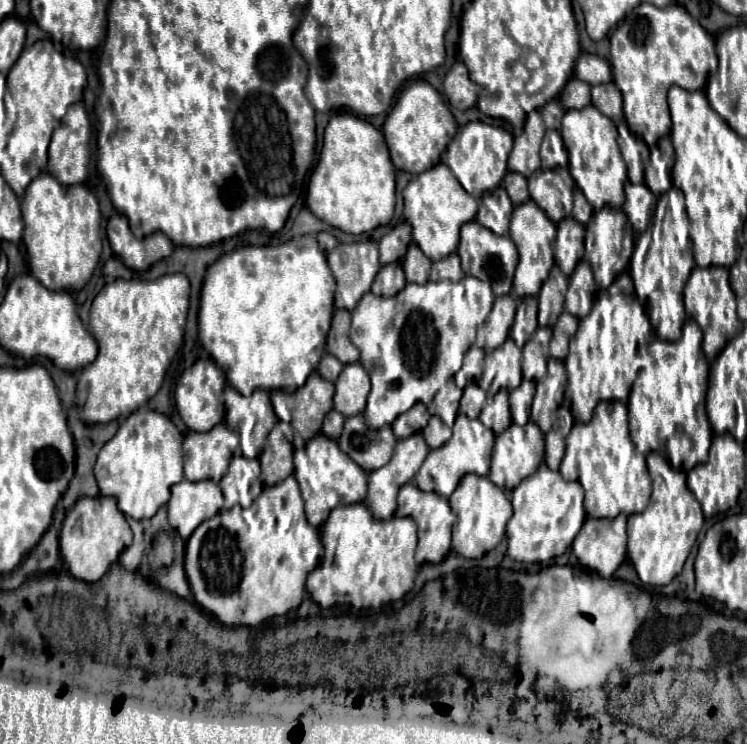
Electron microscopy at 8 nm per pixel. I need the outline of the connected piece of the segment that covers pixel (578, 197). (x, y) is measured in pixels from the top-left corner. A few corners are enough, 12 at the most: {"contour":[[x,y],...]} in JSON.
{"contour":[[579,189],[573,193],[573,211],[579,223],[587,223],[593,207]]}

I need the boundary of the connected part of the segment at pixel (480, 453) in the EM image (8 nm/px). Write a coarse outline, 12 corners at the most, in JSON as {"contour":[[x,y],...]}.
{"contour":[[459,413],[447,445],[415,483],[449,497],[467,473],[487,475],[495,435]]}

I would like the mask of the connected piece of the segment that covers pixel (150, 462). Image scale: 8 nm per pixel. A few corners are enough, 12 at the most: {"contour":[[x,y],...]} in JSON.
{"contour":[[141,407],[95,463],[101,495],[149,519],[183,481],[183,435]]}

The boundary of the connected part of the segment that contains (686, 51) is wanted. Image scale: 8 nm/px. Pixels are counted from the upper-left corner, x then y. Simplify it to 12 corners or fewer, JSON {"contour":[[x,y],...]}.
{"contour":[[678,4],[635,7],[609,63],[627,125],[669,135],[669,87],[703,89],[715,39]]}

